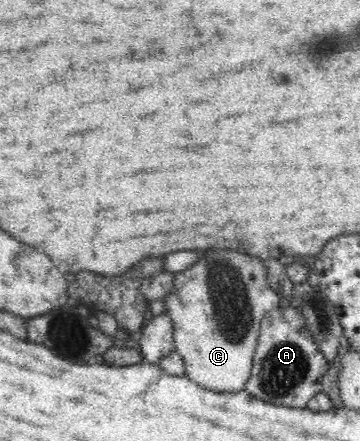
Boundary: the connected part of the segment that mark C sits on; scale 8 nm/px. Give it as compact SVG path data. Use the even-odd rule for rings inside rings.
M236 250L208 252L183 272L176 272L172 291L165 297L165 313L173 323L175 352L185 364L185 375L200 387L216 392L241 392L253 365L262 318L279 305L281 297L268 283L262 259Z

